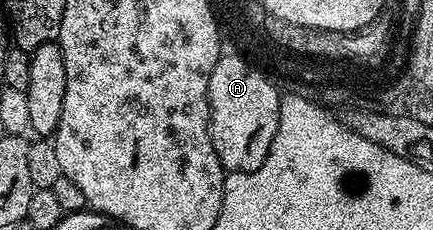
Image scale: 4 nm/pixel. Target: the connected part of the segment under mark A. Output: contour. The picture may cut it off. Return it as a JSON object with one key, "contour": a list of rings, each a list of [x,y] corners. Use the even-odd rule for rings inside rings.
{"contour":[[[220,55],[217,66],[213,66],[213,74],[209,74],[209,90],[207,97],[209,98],[209,106],[211,107],[211,141],[213,142],[213,150],[217,150],[217,158],[221,162],[224,173],[229,172],[252,172],[257,170],[265,162],[265,158],[269,154],[269,150],[273,146],[273,138],[279,129],[279,97],[280,89],[275,89],[275,84],[263,72],[258,72],[253,65],[247,60],[242,60],[242,55],[233,56]]]}

